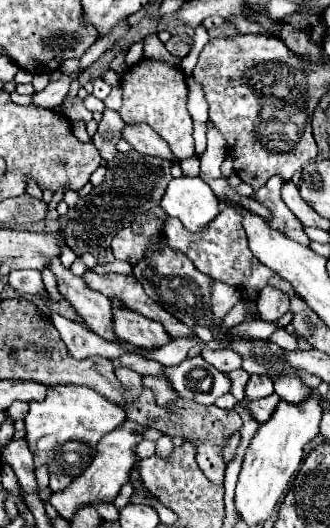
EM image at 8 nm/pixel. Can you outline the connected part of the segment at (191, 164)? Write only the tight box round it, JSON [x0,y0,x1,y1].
[180,155,200,177]

